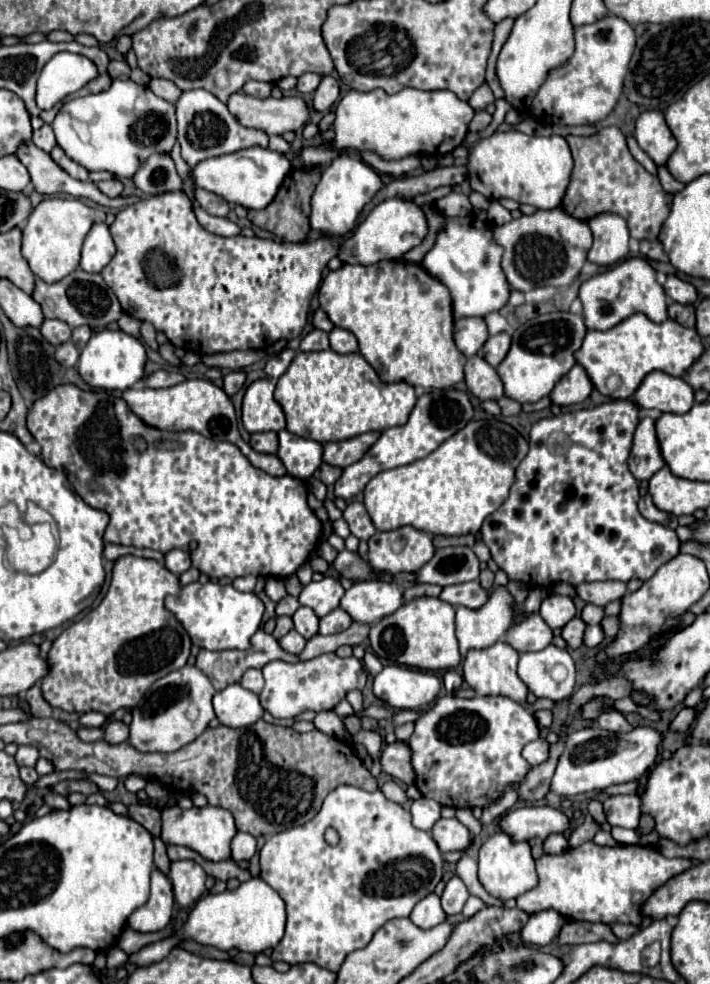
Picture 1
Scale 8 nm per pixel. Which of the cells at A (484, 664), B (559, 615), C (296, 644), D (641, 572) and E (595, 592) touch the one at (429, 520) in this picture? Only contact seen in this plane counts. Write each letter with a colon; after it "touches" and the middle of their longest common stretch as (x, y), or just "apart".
A: apart
B: apart
C: apart
D: touches (509, 488)
E: apart

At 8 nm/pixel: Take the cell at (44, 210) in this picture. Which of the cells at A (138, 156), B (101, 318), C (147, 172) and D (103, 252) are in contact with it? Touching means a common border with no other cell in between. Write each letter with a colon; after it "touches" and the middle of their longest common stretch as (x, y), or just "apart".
A: apart
B: touches (56, 281)
C: apart
D: touches (85, 238)

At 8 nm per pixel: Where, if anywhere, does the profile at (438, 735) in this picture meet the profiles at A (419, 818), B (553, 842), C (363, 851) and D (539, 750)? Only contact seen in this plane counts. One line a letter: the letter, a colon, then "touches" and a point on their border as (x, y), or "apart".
A: touches (433, 799)
B: apart
C: apart
D: touches (523, 748)

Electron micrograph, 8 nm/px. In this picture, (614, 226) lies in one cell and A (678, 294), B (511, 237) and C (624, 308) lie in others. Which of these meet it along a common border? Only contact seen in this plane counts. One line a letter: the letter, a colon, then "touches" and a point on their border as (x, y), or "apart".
A: apart
B: touches (592, 239)
C: touches (615, 264)

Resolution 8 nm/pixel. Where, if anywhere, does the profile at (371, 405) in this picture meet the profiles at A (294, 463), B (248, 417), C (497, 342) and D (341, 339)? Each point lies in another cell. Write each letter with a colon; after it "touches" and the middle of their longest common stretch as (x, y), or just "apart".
A: touches (302, 437)
B: touches (279, 405)
C: apart
D: touches (343, 353)

